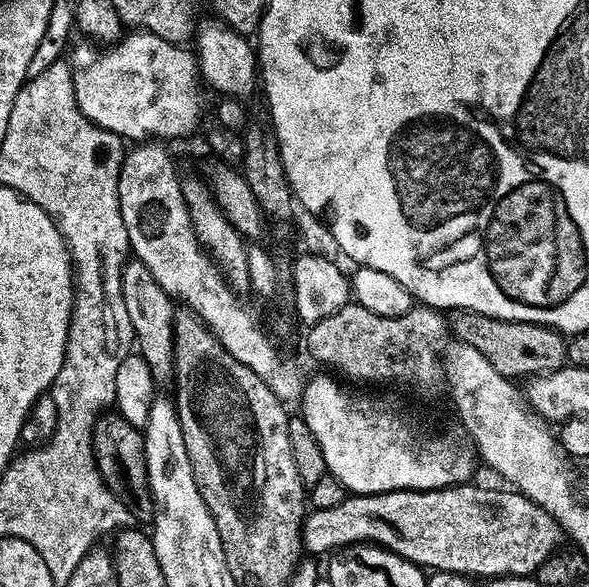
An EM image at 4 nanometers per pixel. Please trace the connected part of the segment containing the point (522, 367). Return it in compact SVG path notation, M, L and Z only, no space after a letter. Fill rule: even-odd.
M470 311L453 314L450 319L450 331L457 335L460 343L470 345L498 369L503 379L513 381L531 380L533 377L552 375L564 370L568 363L568 343L565 336L551 327L539 327L533 323L511 323L485 315L473 315Z

